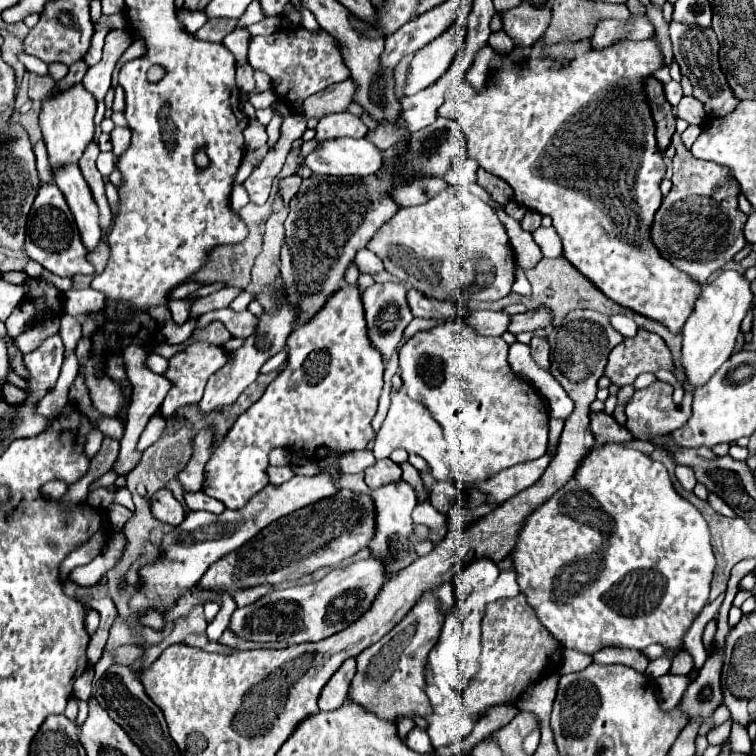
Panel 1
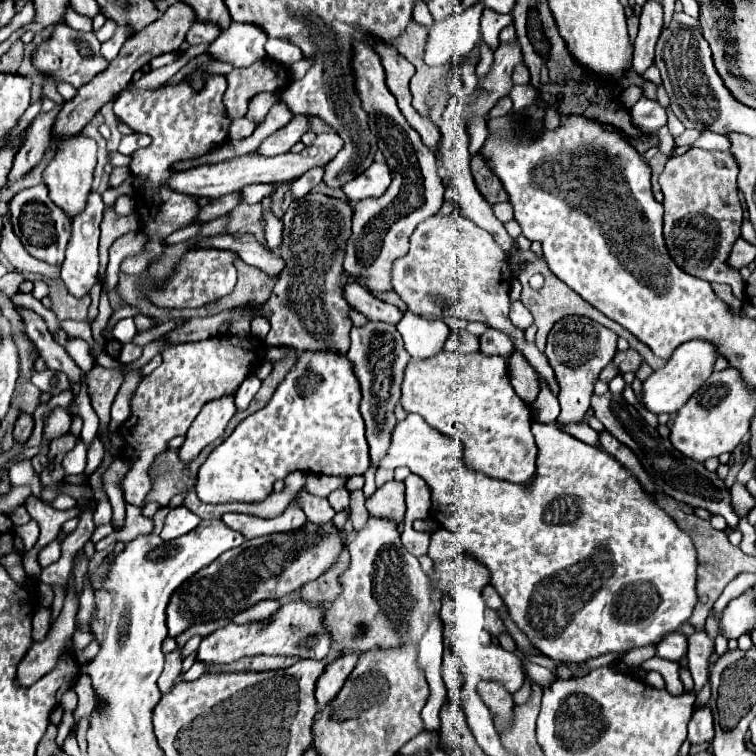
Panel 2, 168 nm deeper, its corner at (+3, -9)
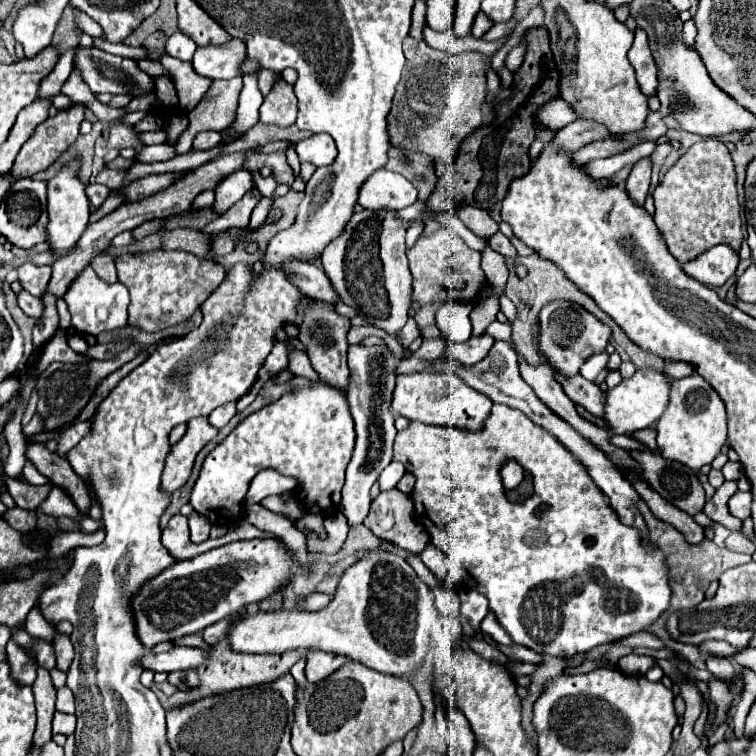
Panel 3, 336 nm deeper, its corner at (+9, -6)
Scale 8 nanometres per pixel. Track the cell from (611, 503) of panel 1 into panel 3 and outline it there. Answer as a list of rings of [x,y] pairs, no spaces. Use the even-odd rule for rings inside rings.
[[[493,404],[491,412],[485,420],[485,426],[481,430],[461,430],[461,428],[453,428],[453,426],[427,426],[421,422],[411,422],[411,426],[407,430],[401,430],[397,434],[393,458],[395,460],[405,458],[411,464],[409,472],[413,472],[417,478],[415,492],[411,494],[415,500],[415,520],[429,532],[431,542],[449,560],[453,560],[465,568],[465,572],[477,584],[477,590],[481,594],[485,594],[485,598],[489,600],[489,610],[495,614],[497,622],[505,628],[505,632],[513,638],[515,644],[521,644],[521,646],[535,650],[539,654],[545,654],[545,656],[567,658],[567,656],[575,656],[579,652],[589,652],[591,648],[595,648],[599,644],[609,644],[609,642],[621,640],[625,636],[637,634],[647,624],[651,624],[661,612],[667,610],[669,600],[671,600],[671,588],[667,584],[665,556],[661,556],[661,550],[653,548],[647,540],[641,540],[637,528],[623,526],[617,520],[617,514],[603,500],[603,494],[595,486],[591,476],[587,474],[587,468],[555,436],[551,436],[541,426],[533,424],[523,412],[513,410],[505,404]],[[507,460],[515,460],[517,464],[521,464],[525,468],[525,472],[531,474],[531,478],[533,478],[533,494],[527,500],[523,500],[523,504],[511,502],[505,494],[503,484],[501,484],[499,470],[503,468],[503,464]]]

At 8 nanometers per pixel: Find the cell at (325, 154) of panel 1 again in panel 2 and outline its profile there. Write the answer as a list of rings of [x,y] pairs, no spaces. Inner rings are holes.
[[[373,161],[369,165],[369,169],[365,169],[355,179],[347,181],[341,189],[347,195],[347,199],[355,203],[355,201],[361,201],[367,197],[383,195],[383,191],[389,187],[389,183],[391,183],[391,171],[389,171],[387,163]]]

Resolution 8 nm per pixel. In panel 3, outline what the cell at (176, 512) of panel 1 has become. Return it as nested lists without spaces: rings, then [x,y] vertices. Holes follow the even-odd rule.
[[[177,514],[177,516],[173,516],[169,520],[169,524],[163,530],[163,536],[161,538],[163,538],[163,546],[169,550],[169,554],[175,560],[195,558],[197,554],[203,554],[203,552],[219,546],[219,544],[193,544],[190,540],[187,517],[181,514]]]

